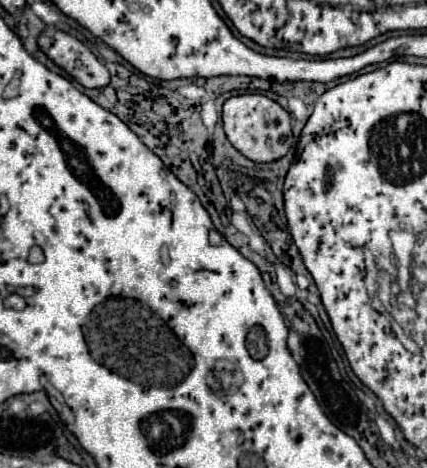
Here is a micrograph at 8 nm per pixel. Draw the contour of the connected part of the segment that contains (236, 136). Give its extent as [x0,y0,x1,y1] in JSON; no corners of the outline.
[222,95,294,163]

